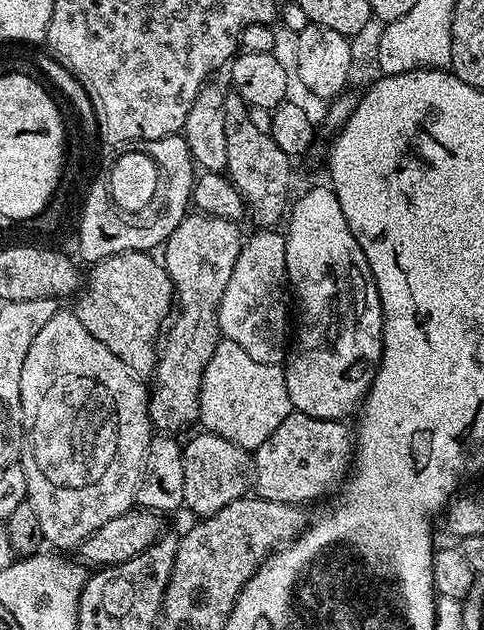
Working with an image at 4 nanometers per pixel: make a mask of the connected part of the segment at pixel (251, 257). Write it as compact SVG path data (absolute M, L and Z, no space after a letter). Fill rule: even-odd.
M258 229L255 235L245 240L242 252L232 269L232 281L224 289L224 295L218 306L218 330L225 338L231 339L248 353L255 361L273 363L278 359L278 347L274 344L274 335L270 332L270 310L274 307L274 298L278 295L278 286L284 283L286 273L286 237L278 229Z

